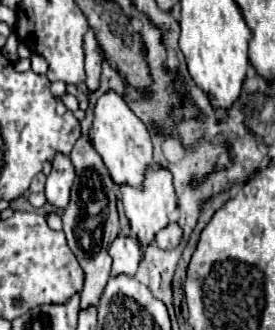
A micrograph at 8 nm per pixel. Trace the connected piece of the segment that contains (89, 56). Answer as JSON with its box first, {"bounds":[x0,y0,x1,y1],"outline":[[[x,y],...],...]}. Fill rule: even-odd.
{"bounds":[85,29,101,91],"outline":[[[89,29],[85,35],[85,69],[87,69],[87,89],[97,91],[99,89],[99,75],[101,75],[101,53],[99,53],[99,41]]]}

